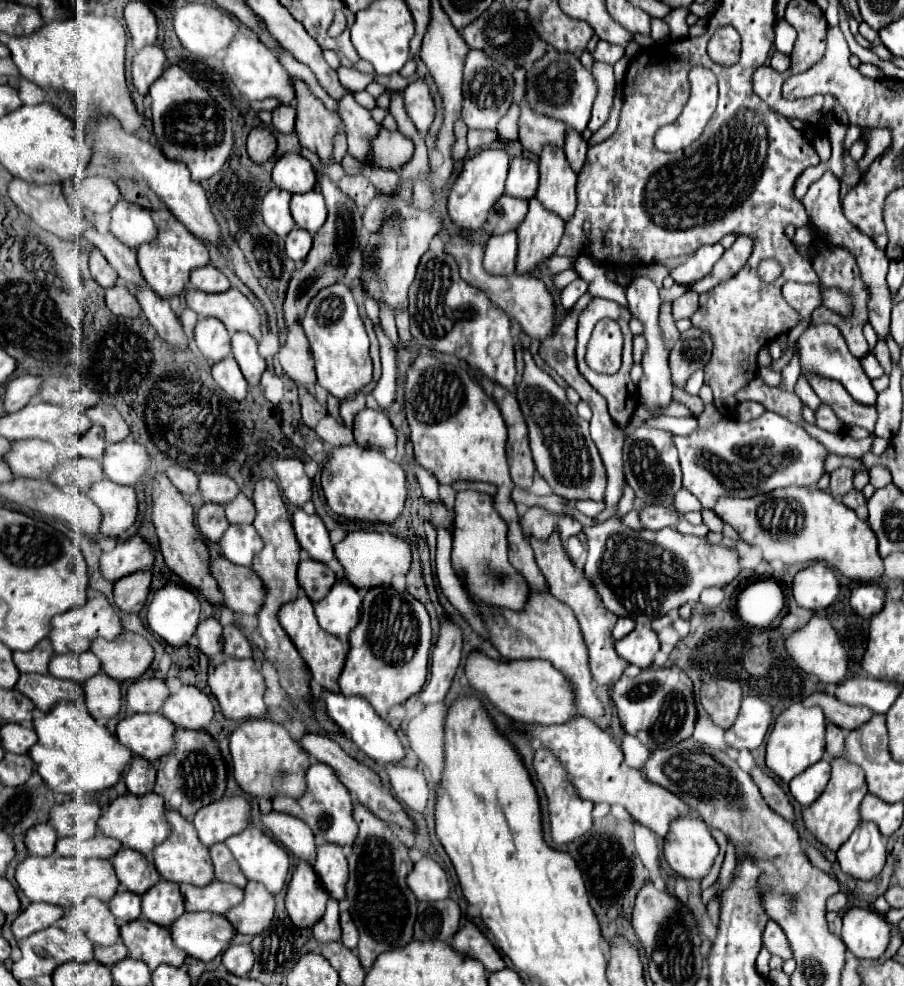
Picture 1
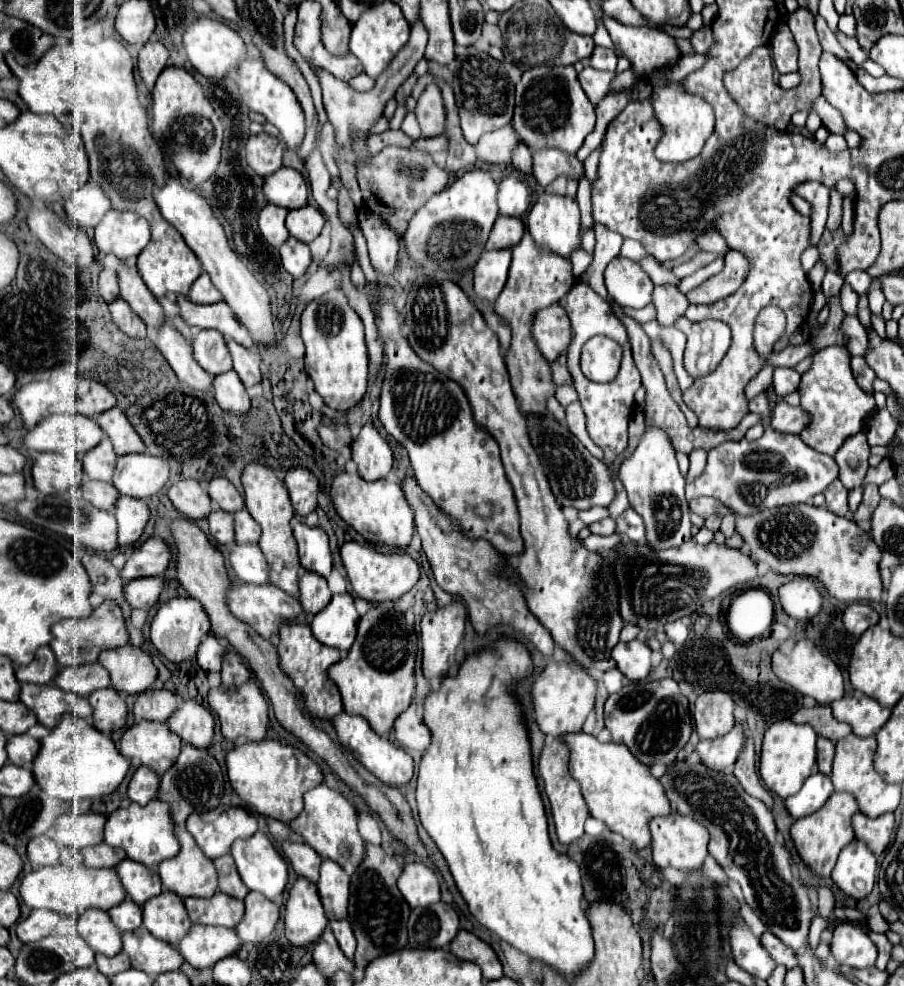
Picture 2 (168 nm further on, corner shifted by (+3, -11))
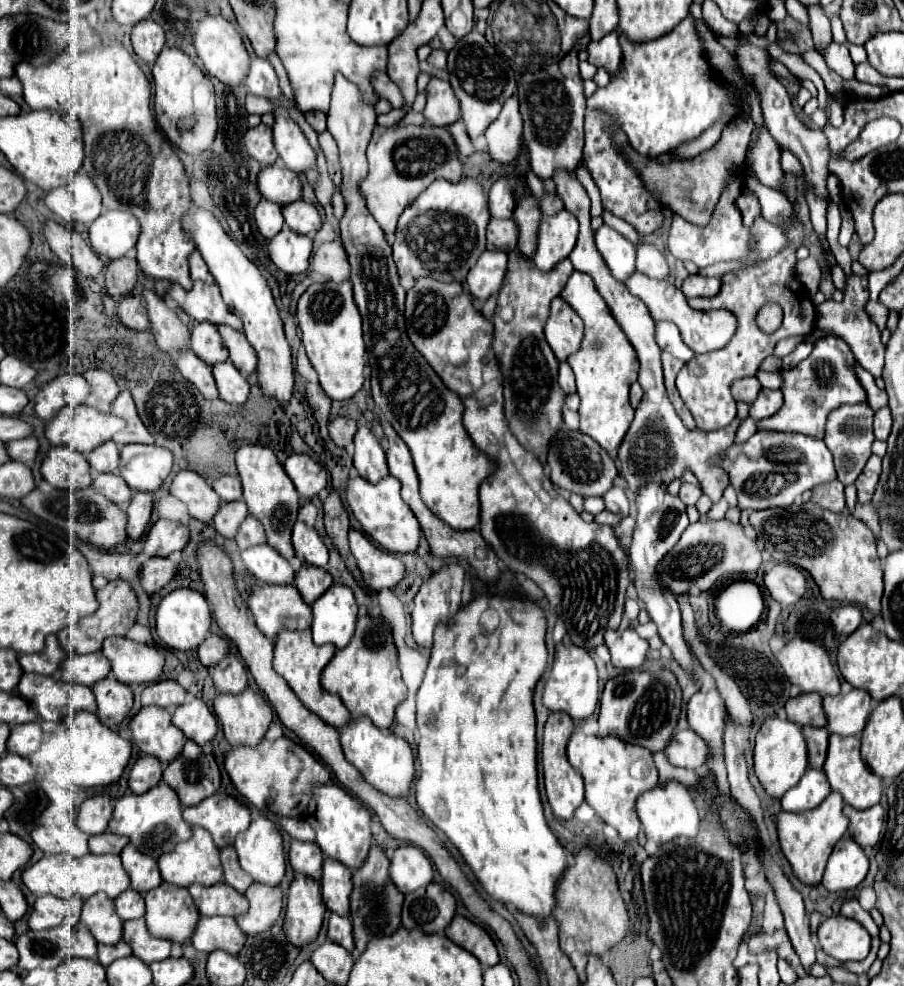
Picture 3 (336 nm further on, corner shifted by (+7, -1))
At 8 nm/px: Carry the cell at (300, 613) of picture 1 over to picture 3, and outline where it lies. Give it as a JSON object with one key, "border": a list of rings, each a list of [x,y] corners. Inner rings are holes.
{"border":[[[311,629],[305,631],[279,631],[277,641],[275,641],[275,657],[273,657],[273,669],[289,683],[289,687],[295,691],[295,695],[301,699],[301,703],[311,709],[315,715],[319,715],[327,725],[333,727],[341,727],[349,721],[349,711],[343,705],[343,701],[329,693],[327,689],[323,689],[319,675],[323,671],[323,667],[329,663],[329,659],[335,653],[335,645],[315,645],[311,639]]]}

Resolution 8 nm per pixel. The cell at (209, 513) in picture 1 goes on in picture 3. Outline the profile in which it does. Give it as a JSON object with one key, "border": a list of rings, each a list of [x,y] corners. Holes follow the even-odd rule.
{"border":[[[233,501],[233,503],[223,503],[217,515],[213,517],[213,527],[217,533],[223,537],[235,537],[237,527],[241,521],[247,517],[247,505],[243,501]]]}

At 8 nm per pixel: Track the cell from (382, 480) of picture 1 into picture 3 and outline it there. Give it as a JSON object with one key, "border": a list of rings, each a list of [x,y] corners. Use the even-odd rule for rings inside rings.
{"border":[[[387,475],[377,483],[369,483],[363,477],[349,477],[345,499],[347,499],[355,519],[361,523],[363,531],[369,537],[373,537],[373,541],[377,541],[383,549],[387,549],[391,553],[413,553],[419,545],[421,529],[419,529],[417,519],[413,517],[413,511],[401,499],[399,485],[401,483],[393,475]]]}

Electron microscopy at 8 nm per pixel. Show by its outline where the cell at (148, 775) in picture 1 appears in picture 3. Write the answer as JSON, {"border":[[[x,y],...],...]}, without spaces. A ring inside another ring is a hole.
{"border":[[[141,755],[129,771],[129,789],[133,793],[147,793],[161,781],[163,767],[151,755]]]}

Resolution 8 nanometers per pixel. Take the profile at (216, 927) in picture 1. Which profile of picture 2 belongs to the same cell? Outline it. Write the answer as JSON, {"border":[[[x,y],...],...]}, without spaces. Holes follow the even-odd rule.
{"border":[[[193,925],[179,943],[183,959],[187,959],[197,969],[213,967],[217,961],[235,955],[239,947],[241,939],[237,937],[235,929],[205,925]]]}

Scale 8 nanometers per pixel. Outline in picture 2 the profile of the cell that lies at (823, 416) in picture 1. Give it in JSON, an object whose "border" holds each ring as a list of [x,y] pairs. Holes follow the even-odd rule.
{"border":[[[779,401],[771,415],[771,427],[783,433],[799,433],[809,423],[809,415],[801,407],[791,407]]]}

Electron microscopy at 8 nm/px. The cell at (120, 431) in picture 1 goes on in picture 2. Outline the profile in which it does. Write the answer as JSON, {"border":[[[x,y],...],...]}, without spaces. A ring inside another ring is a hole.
{"border":[[[111,407],[109,411],[101,413],[97,417],[97,423],[105,431],[105,435],[111,439],[115,453],[117,455],[127,455],[127,453],[143,453],[145,443],[129,423],[127,415],[119,407]]]}

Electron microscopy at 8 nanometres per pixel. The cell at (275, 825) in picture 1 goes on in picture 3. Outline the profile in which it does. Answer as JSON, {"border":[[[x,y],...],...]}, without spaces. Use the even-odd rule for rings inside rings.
{"border":[[[291,841],[289,863],[291,863],[293,871],[303,873],[303,875],[309,875],[313,879],[321,879],[323,855],[321,855],[321,849],[317,849],[315,843]]]}

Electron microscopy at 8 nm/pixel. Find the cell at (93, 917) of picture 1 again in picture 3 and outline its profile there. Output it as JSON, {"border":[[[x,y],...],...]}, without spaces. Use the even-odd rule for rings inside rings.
{"border":[[[95,893],[83,901],[81,921],[93,933],[95,941],[103,945],[113,945],[123,935],[123,921],[117,917],[113,901],[105,893]]]}

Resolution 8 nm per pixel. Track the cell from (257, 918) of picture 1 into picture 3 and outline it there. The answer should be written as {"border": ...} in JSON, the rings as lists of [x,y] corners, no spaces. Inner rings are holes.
{"border":[[[253,883],[245,891],[245,897],[249,899],[249,911],[237,917],[237,925],[245,935],[259,935],[281,915],[281,889]]]}

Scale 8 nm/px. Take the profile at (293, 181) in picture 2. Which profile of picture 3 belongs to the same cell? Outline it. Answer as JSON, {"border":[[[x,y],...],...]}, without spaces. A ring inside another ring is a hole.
{"border":[[[281,163],[263,167],[257,177],[257,185],[265,199],[275,201],[279,205],[287,205],[291,201],[301,199],[299,175],[285,169],[285,165],[281,165]]]}

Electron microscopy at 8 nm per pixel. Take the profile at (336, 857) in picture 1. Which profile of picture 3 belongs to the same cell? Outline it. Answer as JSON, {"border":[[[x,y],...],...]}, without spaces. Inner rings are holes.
{"border":[[[323,861],[321,897],[329,911],[337,915],[349,915],[349,893],[351,893],[351,871],[339,861]]]}

